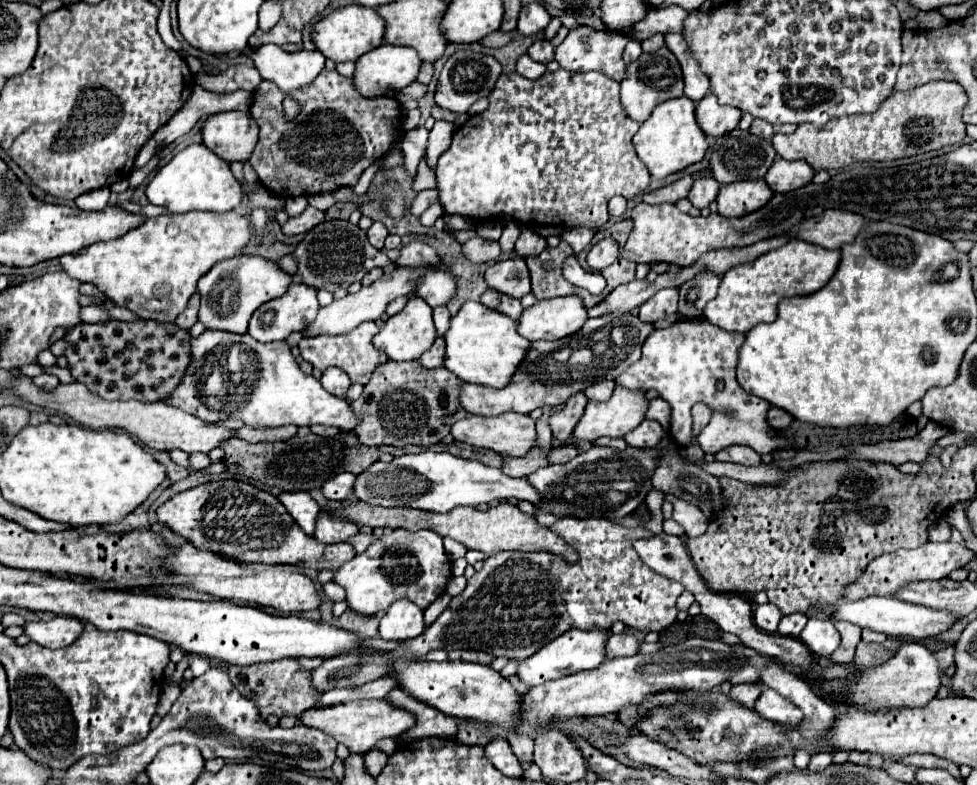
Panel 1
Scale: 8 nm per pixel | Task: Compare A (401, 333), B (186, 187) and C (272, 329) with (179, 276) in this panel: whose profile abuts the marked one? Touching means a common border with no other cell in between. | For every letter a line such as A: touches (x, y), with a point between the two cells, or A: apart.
A: apart
B: touches (202, 210)
C: apart

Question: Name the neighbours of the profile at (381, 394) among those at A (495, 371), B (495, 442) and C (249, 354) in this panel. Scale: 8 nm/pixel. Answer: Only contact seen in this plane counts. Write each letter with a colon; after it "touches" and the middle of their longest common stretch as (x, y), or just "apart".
A: touches (453, 373)
B: touches (457, 421)
C: touches (354, 415)

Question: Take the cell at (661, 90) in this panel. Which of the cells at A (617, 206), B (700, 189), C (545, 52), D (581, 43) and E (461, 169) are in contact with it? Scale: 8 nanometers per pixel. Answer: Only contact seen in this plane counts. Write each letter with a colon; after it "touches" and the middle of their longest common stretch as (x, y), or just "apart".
A: apart
B: apart
C: apart
D: touches (624, 74)
E: touches (624, 108)

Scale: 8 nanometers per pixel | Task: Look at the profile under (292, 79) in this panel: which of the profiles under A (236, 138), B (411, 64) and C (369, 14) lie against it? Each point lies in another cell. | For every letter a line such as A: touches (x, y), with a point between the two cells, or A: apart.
A: apart
B: apart
C: touches (321, 53)

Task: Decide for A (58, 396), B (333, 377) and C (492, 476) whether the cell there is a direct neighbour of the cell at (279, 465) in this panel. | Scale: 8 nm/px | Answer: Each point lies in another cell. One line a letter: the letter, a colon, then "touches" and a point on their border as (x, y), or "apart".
A: touches (227, 441)
B: apart
C: touches (368, 466)

